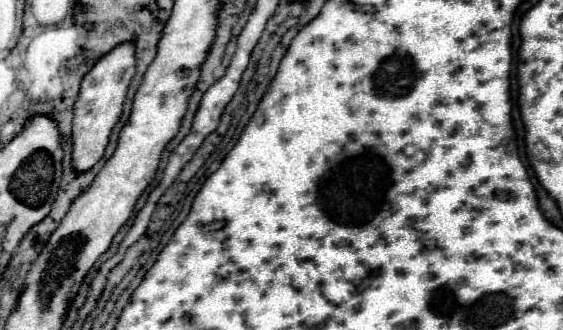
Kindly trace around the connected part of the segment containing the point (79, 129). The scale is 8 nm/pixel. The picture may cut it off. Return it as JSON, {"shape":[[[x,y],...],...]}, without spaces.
{"shape":[[[121,42],[109,50],[99,62],[83,76],[79,96],[75,100],[73,118],[73,168],[77,172],[89,170],[105,152],[109,134],[121,118],[127,88],[135,74],[135,42]]]}

